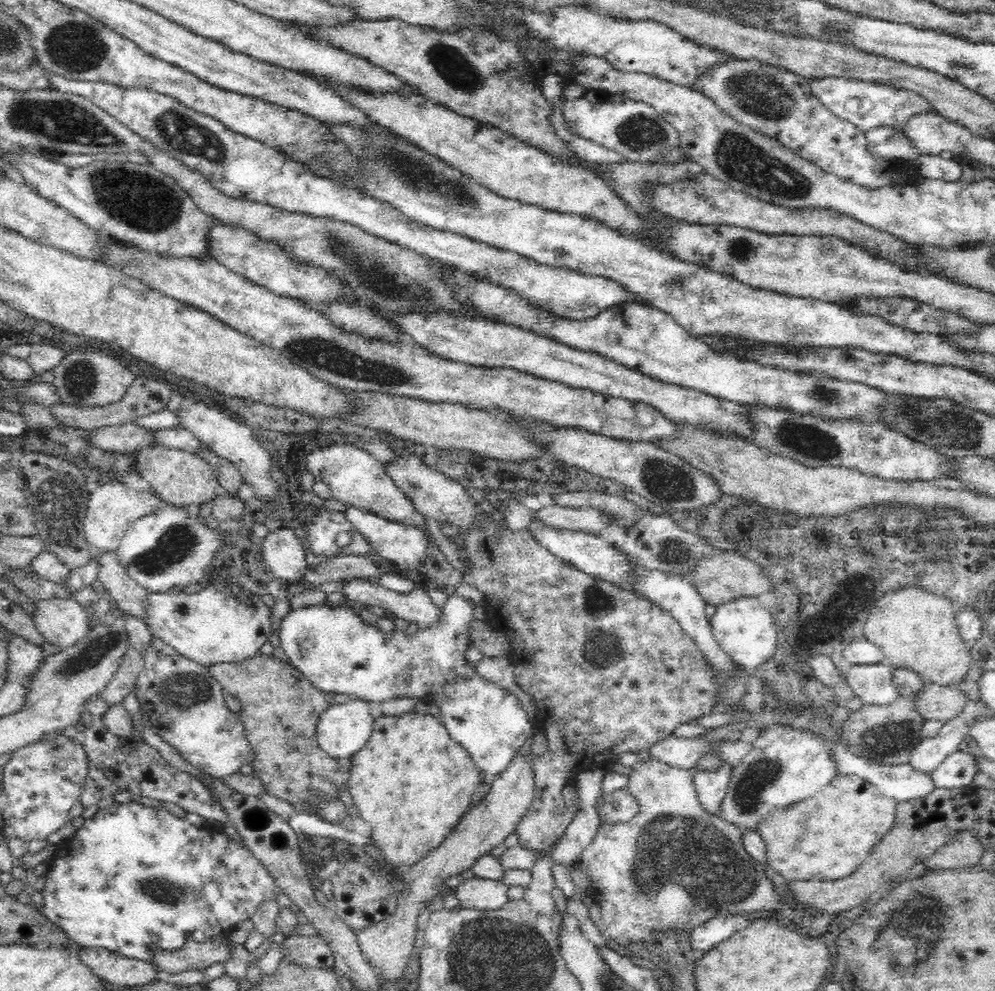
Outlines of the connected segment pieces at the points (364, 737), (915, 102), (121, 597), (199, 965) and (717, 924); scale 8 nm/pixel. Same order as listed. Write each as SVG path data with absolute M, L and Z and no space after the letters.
M352 699L342 704L331 704L322 714L316 727L317 741L332 758L353 758L370 740L376 716L366 701Z
M826 77L814 79L809 83L814 96L817 96L830 112L854 124L858 131L864 134L878 127L904 130L911 116L934 111L927 98L916 92L894 88L892 85L864 82L846 77Z
M100 553L93 558L100 564L97 580L106 588L108 596L115 598L118 609L147 624L151 592L128 576L126 569L118 563L116 553Z
M190 941L177 951L155 950L151 962L164 973L179 974L188 970L204 971L208 966L218 964L218 962L224 964L226 960L230 960L230 956L232 952L226 941L201 943Z
M716 916L704 924L699 924L690 933L690 944L702 954L707 953L714 945L728 940L736 932L737 920L734 916Z

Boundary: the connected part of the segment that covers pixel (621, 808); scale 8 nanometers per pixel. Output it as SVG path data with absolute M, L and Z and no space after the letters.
M624 787L613 793L604 794L599 802L598 811L606 822L623 824L638 814L639 804L630 790Z

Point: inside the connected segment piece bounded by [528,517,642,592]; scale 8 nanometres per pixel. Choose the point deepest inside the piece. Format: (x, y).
(586, 551)

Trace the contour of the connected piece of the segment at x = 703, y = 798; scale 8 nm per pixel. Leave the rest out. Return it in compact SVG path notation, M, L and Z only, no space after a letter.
M724 763L718 769L698 771L693 776L693 783L697 797L706 812L711 815L718 815L721 806L729 789L733 768Z

